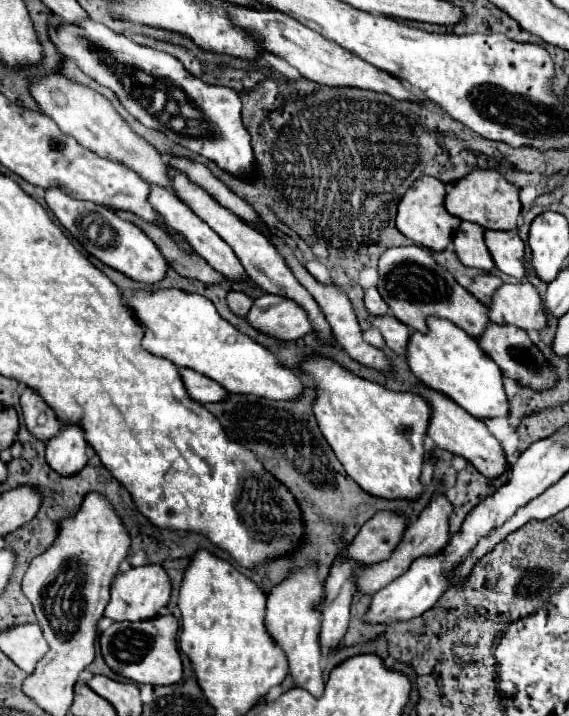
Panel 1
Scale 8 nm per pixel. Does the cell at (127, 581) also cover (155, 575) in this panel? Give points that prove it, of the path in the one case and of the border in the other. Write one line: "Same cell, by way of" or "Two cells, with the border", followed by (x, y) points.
Same cell, by way of (147, 574)

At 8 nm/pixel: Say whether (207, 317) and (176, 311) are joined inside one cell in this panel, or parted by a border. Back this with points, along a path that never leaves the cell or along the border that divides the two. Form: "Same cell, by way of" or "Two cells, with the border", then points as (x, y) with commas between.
Same cell, by way of (192, 314)

